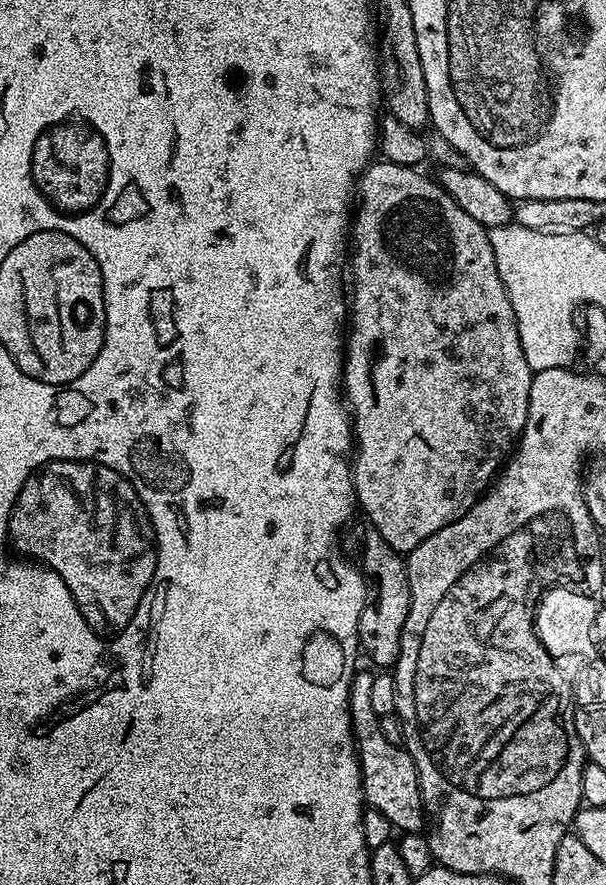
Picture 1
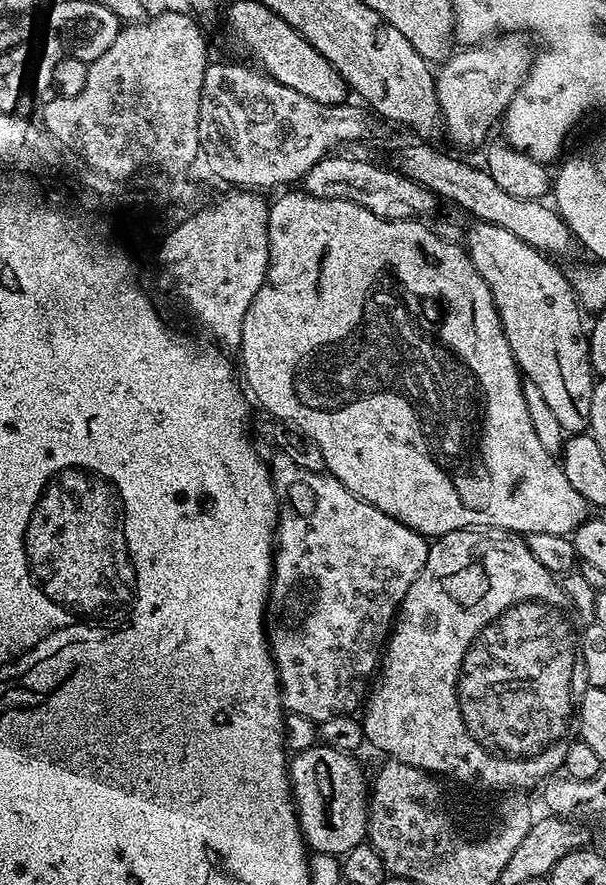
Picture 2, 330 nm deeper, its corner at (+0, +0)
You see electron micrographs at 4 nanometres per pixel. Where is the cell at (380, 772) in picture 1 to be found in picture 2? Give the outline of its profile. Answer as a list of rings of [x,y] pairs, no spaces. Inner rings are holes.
[[[315,746],[295,753],[288,765],[292,799],[300,817],[300,833],[312,852],[343,856],[354,846],[365,843],[368,834],[370,780],[347,752]]]

